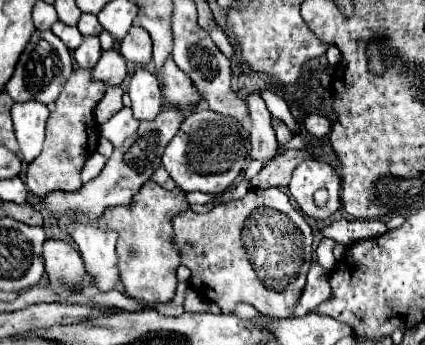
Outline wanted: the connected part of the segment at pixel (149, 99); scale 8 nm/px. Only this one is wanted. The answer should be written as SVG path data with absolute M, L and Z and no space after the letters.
M136 69L130 87L128 87L130 99L132 99L132 111L136 119L154 119L162 107L162 95L156 81L156 75L150 69Z

